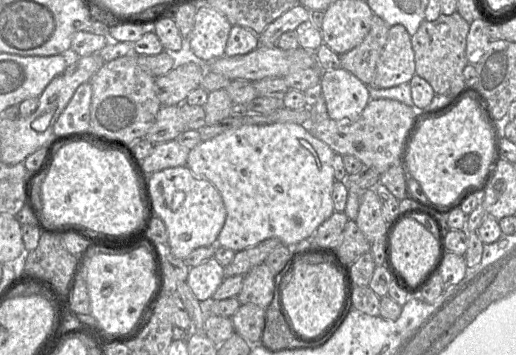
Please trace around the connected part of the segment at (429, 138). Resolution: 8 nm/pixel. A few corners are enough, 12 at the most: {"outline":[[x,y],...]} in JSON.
{"outline":[[471,99],[422,115],[405,149],[426,196],[478,182],[490,130]]}

